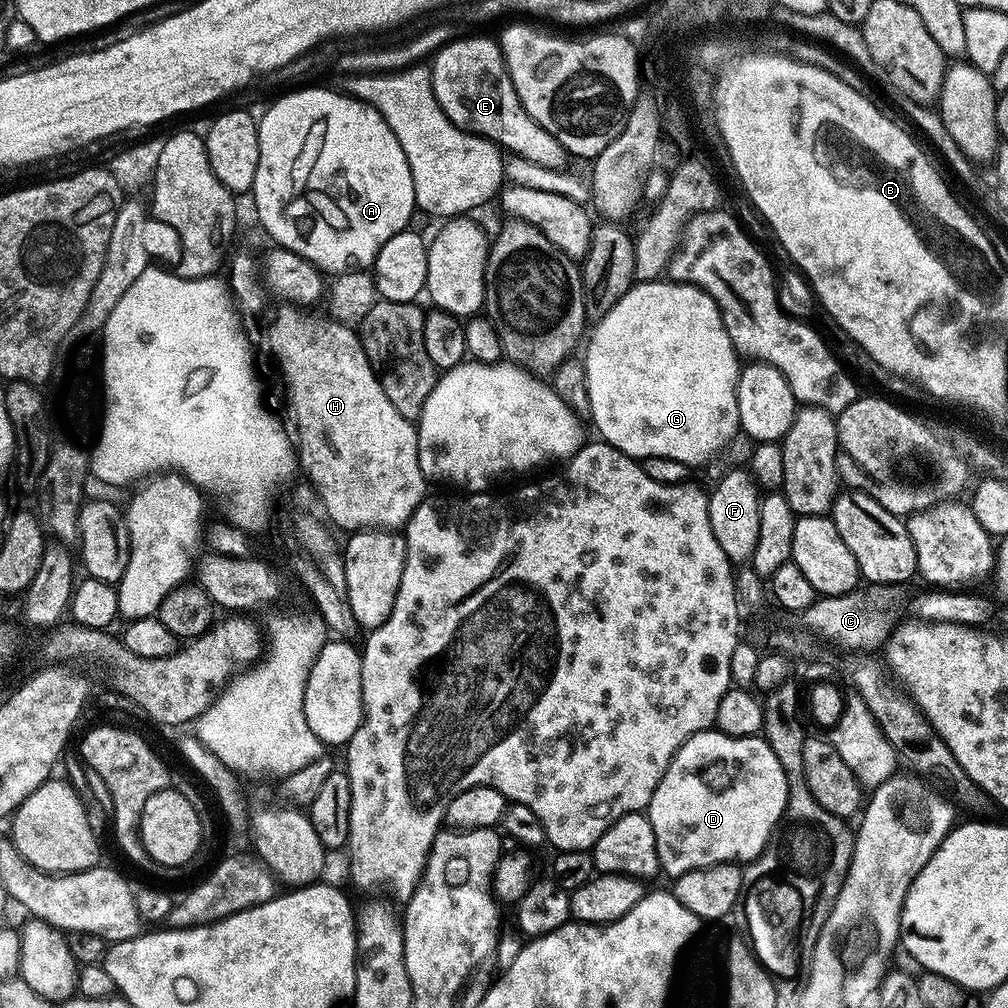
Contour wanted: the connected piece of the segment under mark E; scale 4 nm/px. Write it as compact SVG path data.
M468 36L465 40L453 38L447 45L440 49L431 57L430 67L432 69L432 85L434 86L434 96L438 98L438 106L458 126L467 132L474 132L478 136L485 136L493 144L501 149L507 150L513 156L521 156L530 162L538 162L538 166L547 168L567 169L570 163L568 152L530 114L526 114L526 106L518 98L518 90L514 90L514 82L508 73L508 67L504 61L504 55L500 49L499 43L495 39L487 40L484 36Z

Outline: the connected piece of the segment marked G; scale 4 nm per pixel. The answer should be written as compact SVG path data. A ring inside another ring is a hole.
M667 279L645 280L633 283L629 290L611 310L595 321L596 328L587 337L588 349L582 353L584 373L588 384L588 412L600 431L599 439L605 444L614 446L620 452L644 461L646 458L670 458L674 462L682 462L689 466L704 464L712 460L735 436L740 432L740 415L738 414L738 398L736 397L736 383L740 380L741 361L738 359L736 347L730 342L730 334L720 316L720 307L702 289L695 288L692 284L669 282Z

